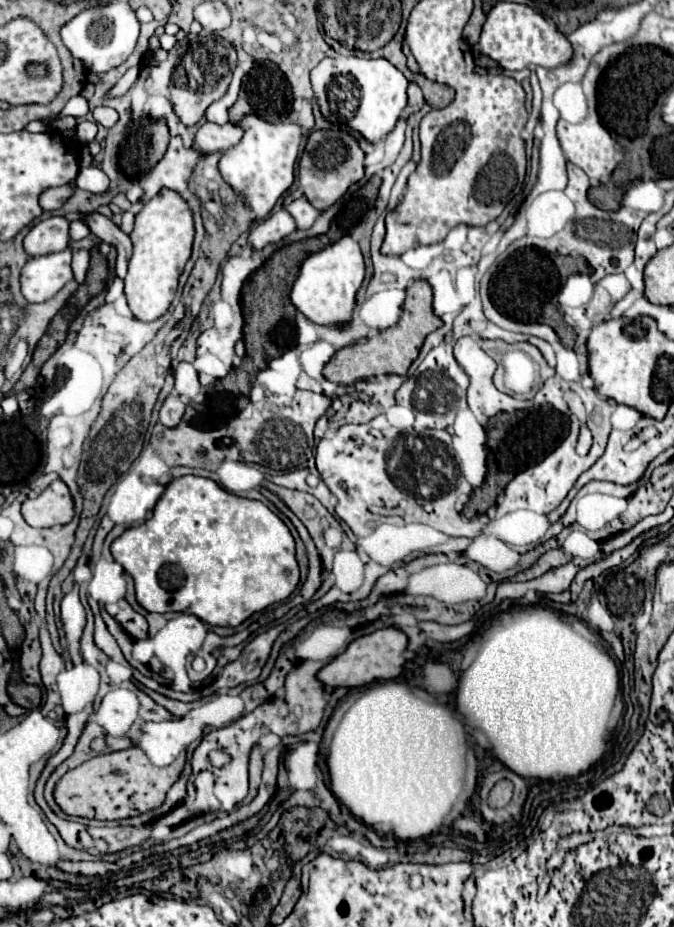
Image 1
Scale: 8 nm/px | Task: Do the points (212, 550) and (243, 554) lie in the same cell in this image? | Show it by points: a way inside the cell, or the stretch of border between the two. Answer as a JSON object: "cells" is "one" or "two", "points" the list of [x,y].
{"cells":"one","points":[[228,548]]}

